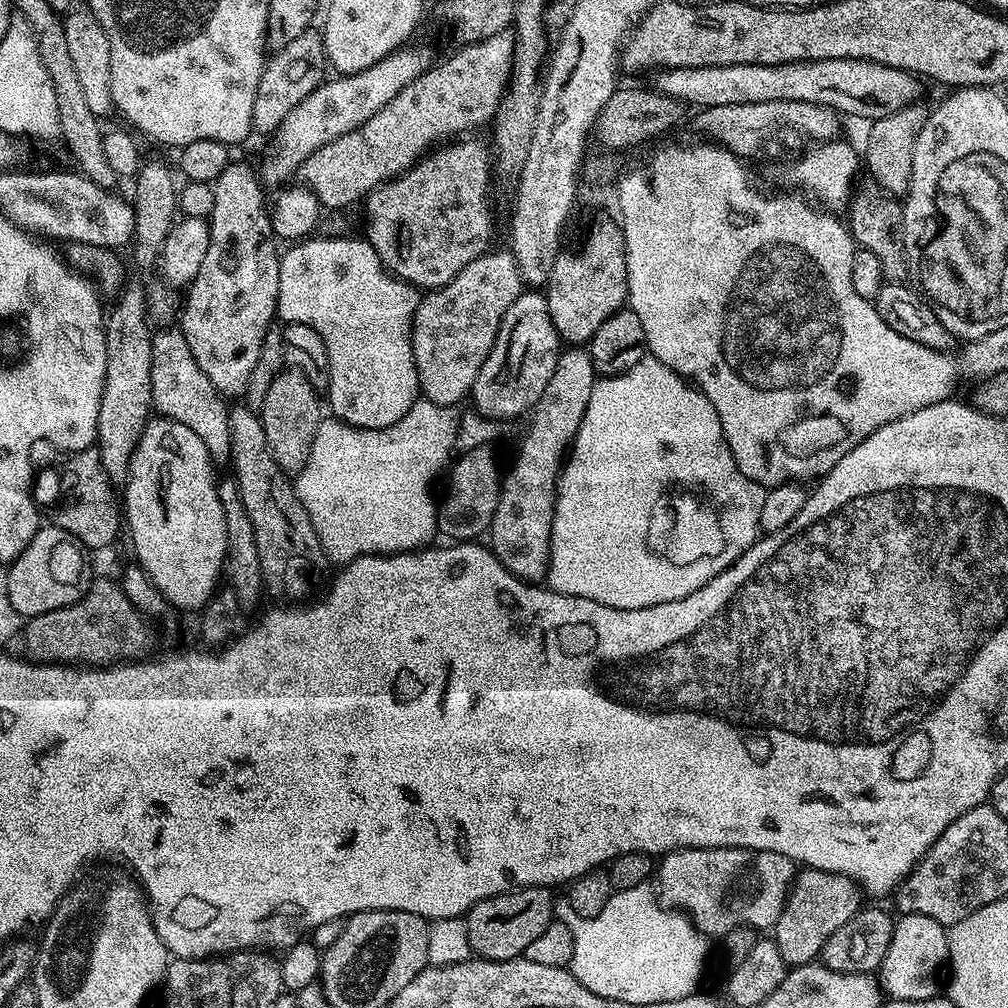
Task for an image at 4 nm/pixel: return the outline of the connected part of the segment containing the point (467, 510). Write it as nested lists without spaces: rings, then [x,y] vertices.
[[[485,444],[476,448],[467,449],[451,465],[448,475],[448,490],[437,509],[437,529],[441,535],[446,534],[447,539],[456,542],[470,542],[477,539],[491,527],[494,511],[497,510],[502,483],[502,468],[491,449]]]

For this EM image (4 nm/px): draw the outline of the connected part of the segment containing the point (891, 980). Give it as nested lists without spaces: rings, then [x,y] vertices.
[[[904,914],[893,923],[890,946],[886,946],[886,956],[882,958],[878,969],[880,991],[888,1000],[905,1000],[906,1002],[922,1002],[931,1000],[937,995],[936,975],[945,967],[948,958],[948,934],[945,925],[934,918],[926,918],[926,914]]]

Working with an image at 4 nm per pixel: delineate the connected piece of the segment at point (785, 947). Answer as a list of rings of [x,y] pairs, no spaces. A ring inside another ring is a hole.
[[[801,867],[797,871],[792,888],[784,903],[782,914],[774,929],[774,939],[778,954],[782,954],[785,964],[811,964],[819,957],[822,946],[838,926],[842,926],[862,907],[862,889],[850,878],[817,868]]]

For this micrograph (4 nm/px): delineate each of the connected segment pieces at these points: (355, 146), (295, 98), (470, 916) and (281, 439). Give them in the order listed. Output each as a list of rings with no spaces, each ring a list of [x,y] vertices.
[[[505,30],[485,40],[457,47],[457,52],[449,60],[433,63],[421,76],[414,78],[410,86],[406,86],[378,114],[366,118],[362,126],[350,130],[350,134],[342,134],[334,138],[326,146],[314,150],[306,162],[298,169],[299,183],[316,195],[325,209],[344,208],[347,204],[363,201],[373,189],[387,184],[389,180],[407,172],[414,167],[429,150],[435,149],[441,142],[451,141],[461,134],[472,134],[475,128],[491,121],[500,111],[500,103],[508,88],[508,79],[512,77],[512,59],[514,58],[515,35]]]
[[[309,30],[298,34],[294,42],[275,49],[267,57],[262,70],[262,82],[258,82],[258,94],[254,98],[253,129],[257,133],[275,133],[286,118],[286,114],[290,114],[290,110],[294,110],[294,106],[298,106],[298,102],[302,102],[306,94],[310,94],[319,84],[324,83],[326,79],[324,68],[326,69],[324,37],[319,31]]]
[[[513,888],[510,892],[503,892],[497,896],[491,896],[475,904],[475,906],[467,912],[466,919],[464,920],[464,925],[468,931],[471,951],[482,960],[515,960],[523,957],[526,946],[530,946],[530,942],[534,942],[534,938],[540,937],[542,935],[542,930],[546,930],[554,920],[554,896],[551,896],[550,893],[551,891],[549,891],[548,888]]]
[[[288,366],[276,375],[274,382],[270,382],[270,390],[266,390],[266,398],[258,409],[260,421],[266,430],[266,442],[270,446],[270,454],[274,454],[274,462],[278,462],[278,466],[286,473],[301,472],[306,466],[306,458],[310,458],[310,446],[314,446],[314,434],[318,434],[318,426],[322,419],[320,413],[322,400],[316,396],[319,396],[318,390],[306,378],[306,374]]]

